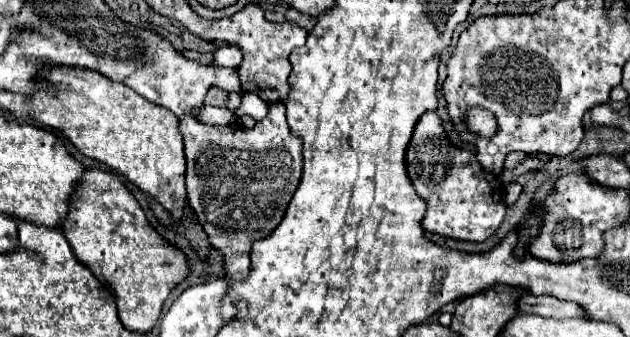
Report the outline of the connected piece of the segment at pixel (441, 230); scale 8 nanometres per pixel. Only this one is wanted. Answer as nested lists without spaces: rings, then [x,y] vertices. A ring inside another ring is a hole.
[[[437,110],[425,112],[415,124],[413,138],[405,154],[405,170],[415,186],[415,192],[427,204],[425,218],[421,220],[425,232],[453,240],[483,242],[503,222],[507,206],[503,202],[501,180],[491,172],[487,174],[479,160],[475,160],[473,152],[455,148],[455,144],[451,144],[443,118]]]

